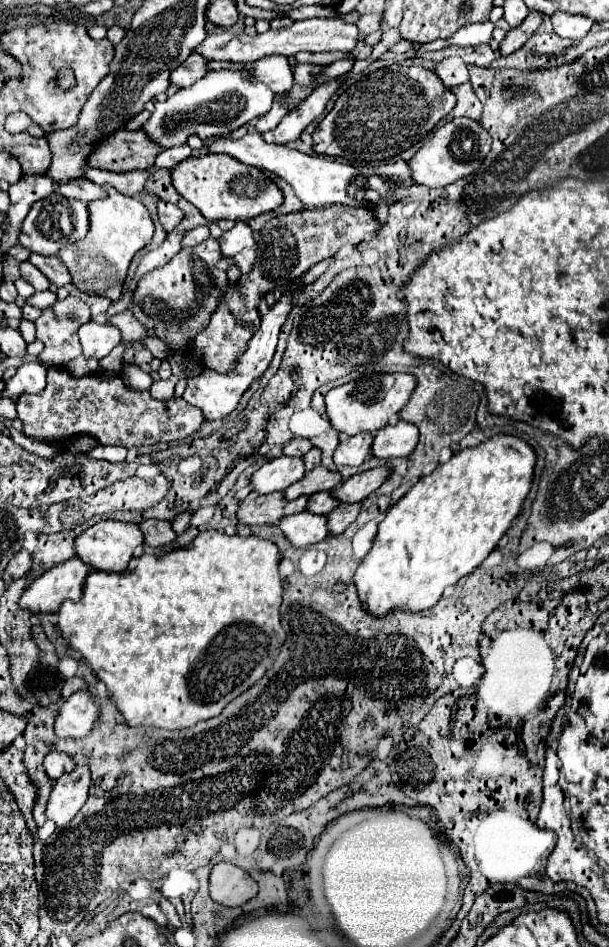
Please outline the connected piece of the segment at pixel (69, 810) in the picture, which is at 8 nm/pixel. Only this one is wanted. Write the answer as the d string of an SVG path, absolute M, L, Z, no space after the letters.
M86 764L76 766L72 772L62 774L48 800L46 816L56 822L56 826L66 826L88 800L88 792L92 786L90 768Z

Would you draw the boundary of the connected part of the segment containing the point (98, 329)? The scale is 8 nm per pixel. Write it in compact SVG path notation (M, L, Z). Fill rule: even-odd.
M86 322L84 326L80 326L78 336L80 336L84 356L98 358L98 360L108 356L112 352L112 348L118 346L122 340L120 330L116 326L112 326L112 324L100 326L96 322Z

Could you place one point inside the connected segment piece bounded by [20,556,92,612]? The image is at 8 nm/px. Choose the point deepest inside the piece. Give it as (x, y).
(65, 581)

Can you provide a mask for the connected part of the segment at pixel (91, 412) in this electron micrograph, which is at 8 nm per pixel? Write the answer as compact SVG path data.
M50 366L46 388L38 394L22 394L16 402L16 410L18 410L18 418L24 424L22 434L38 442L56 442L56 440L66 440L72 436L88 434L98 444L114 444L114 446L124 446L128 450L148 446L148 444L158 444L158 442L184 440L196 434L204 422L202 410L196 406L190 406L184 398L156 400L152 398L150 390L138 392L138 390L124 386L124 380L120 376L90 374L84 378L76 378L76 376L70 376L70 372L64 366Z

